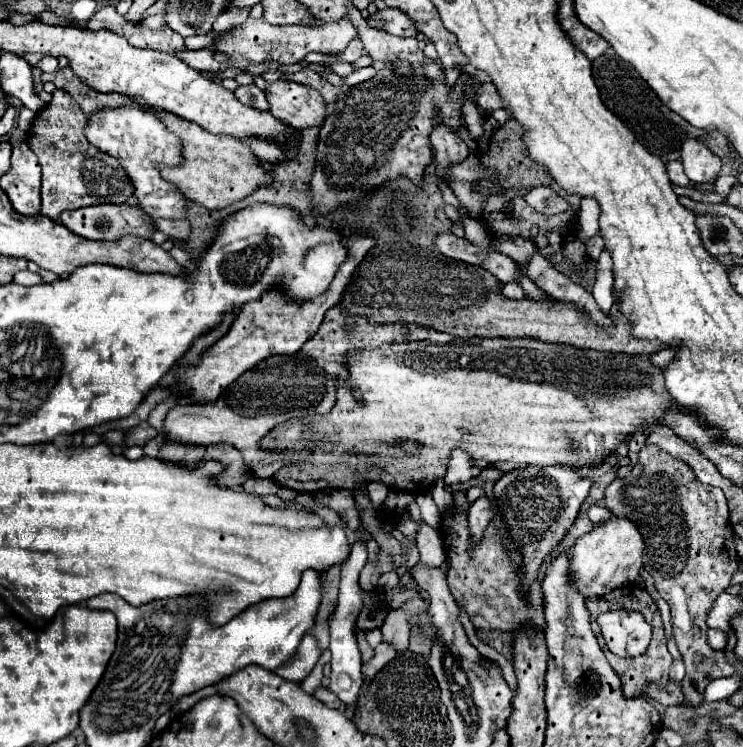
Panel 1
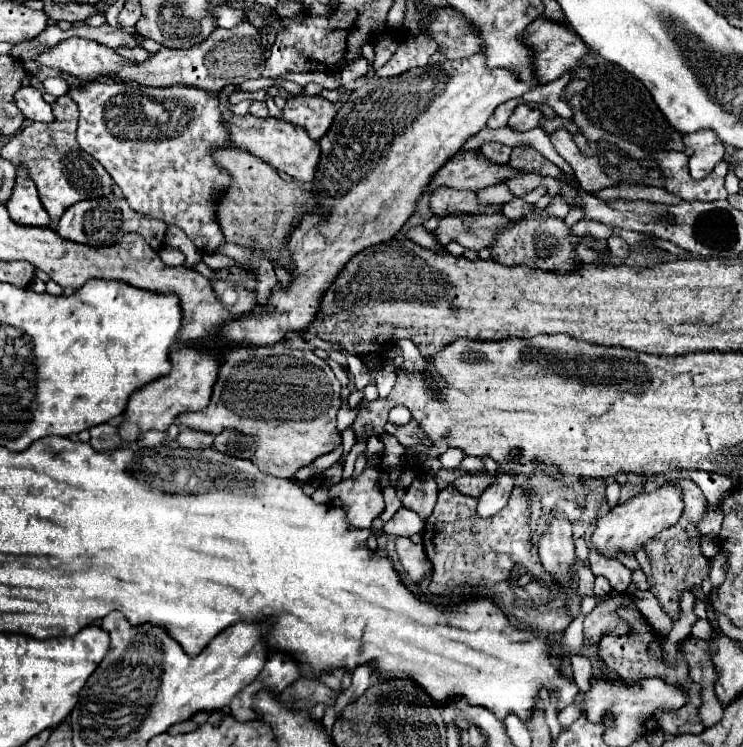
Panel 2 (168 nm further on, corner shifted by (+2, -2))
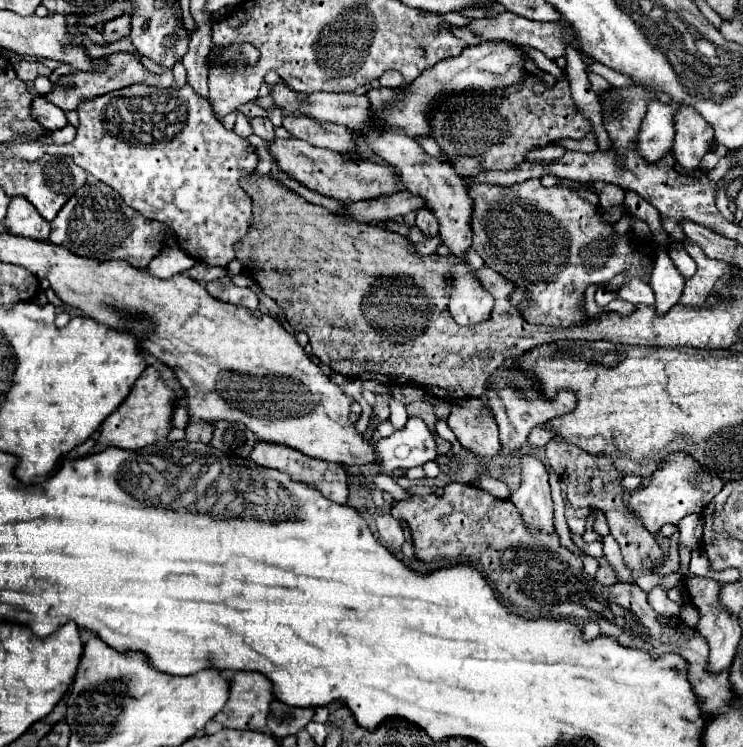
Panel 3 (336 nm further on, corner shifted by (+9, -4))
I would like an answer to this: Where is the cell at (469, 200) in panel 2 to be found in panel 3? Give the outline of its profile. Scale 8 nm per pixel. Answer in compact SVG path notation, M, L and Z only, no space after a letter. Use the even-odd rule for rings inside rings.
M426 208L418 210L416 216L416 226L422 230L424 236L436 236L438 234L438 220L434 220L434 216L430 216L430 212L426 212Z

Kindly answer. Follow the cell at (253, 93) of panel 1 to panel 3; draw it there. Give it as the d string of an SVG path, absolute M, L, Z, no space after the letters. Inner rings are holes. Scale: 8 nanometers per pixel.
M252 118L252 120L250 120L250 124L252 124L252 128L254 128L254 134L256 134L256 136L260 136L264 142L272 144L272 142L276 140L274 126L272 126L272 122L270 122L268 118Z

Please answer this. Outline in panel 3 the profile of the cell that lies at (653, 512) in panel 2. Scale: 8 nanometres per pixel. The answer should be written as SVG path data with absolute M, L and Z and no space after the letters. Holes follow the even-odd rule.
M674 452L658 464L650 476L650 484L638 488L630 496L630 502L634 502L632 512L646 528L650 528L650 532L658 532L662 524L678 524L684 516L702 512L722 488L724 480L718 480L716 474L710 474L704 466L696 464L688 452Z

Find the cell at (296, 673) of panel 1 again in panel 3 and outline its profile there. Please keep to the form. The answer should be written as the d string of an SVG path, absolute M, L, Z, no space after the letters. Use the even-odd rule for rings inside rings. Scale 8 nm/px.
M226 670L222 674L228 680L230 696L214 720L226 728L264 730L268 708L274 700L270 680L256 672Z

